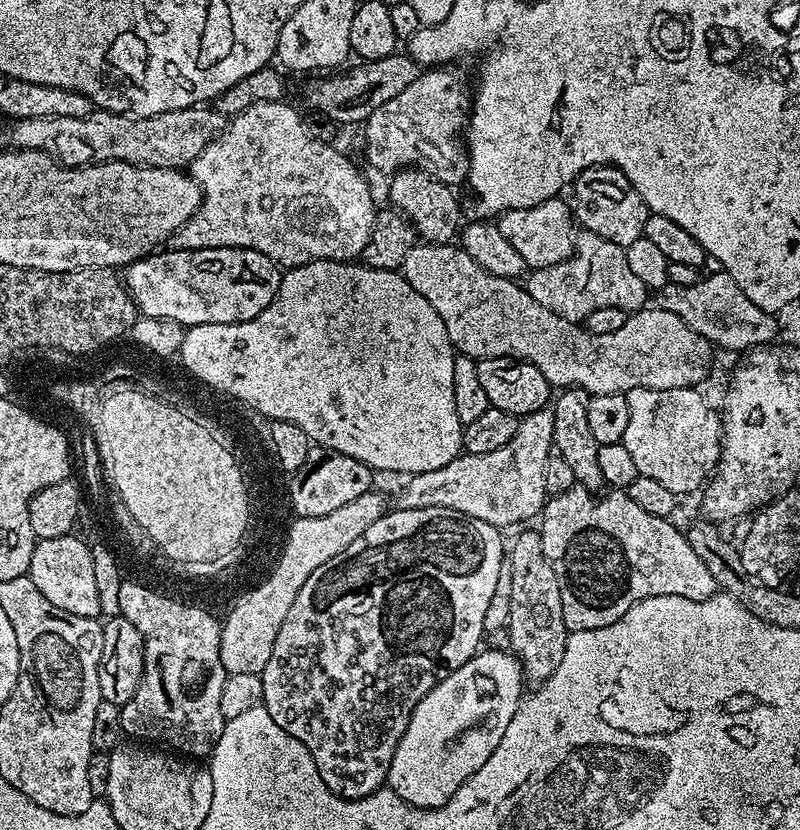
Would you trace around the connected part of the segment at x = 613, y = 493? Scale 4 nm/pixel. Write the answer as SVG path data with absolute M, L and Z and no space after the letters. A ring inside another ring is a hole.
M577 486L566 490L566 494L549 496L545 500L544 510L538 517L542 554L546 554L546 558L554 562L558 586L562 594L562 618L569 633L581 632L582 630L598 630L602 626L610 626L614 622L618 622L618 618L622 618L622 614L626 614L626 610L630 610L635 604L651 596L681 596L691 600L708 600L709 597L717 595L718 589L714 582L714 574L710 574L710 570L706 570L702 558L698 558L698 554L694 554L694 550L690 547L687 535L681 529L679 532L671 524L672 522L671 519L662 516L646 514L646 510L641 510L628 496L627 491L624 490L608 490L603 494L593 494L589 489Z

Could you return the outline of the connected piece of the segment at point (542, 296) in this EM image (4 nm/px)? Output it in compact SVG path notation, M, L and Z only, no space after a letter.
M581 231L576 238L576 247L569 260L558 262L554 266L534 268L527 273L526 287L530 298L538 302L538 306L546 306L546 310L554 310L558 318L584 322L594 310L617 307L628 314L640 311L650 300L650 289L630 270L630 262L626 262L624 249L606 238L598 238L598 234Z

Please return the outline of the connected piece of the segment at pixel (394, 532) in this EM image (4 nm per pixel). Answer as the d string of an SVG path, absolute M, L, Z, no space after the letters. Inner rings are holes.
M393 507L385 511L374 526L366 526L362 538L354 538L342 554L330 558L298 590L298 598L294 598L294 606L290 606L290 614L286 614L286 622L282 622L282 630L278 630L278 638L274 638L274 651L270 653L270 662L266 662L262 678L262 690L264 691L263 706L314 758L318 766L318 774L322 774L322 782L336 796L341 796L344 800L361 800L385 787L390 762L394 758L394 750L406 734L406 726L414 714L414 706L442 682L442 678L449 676L458 666L462 666L476 655L481 647L480 639L486 636L484 630L484 618L486 616L486 606L490 606L490 597L494 594L494 585L498 583L498 570L500 565L506 560L506 544L500 541L501 529L493 524L482 522L478 518L470 518L461 512L446 510L445 508L398 508Z

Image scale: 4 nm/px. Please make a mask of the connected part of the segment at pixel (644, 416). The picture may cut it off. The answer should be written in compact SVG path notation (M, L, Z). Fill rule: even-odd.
M695 387L691 388L675 388L674 390L654 390L653 388L635 388L627 392L628 405L630 406L630 422L626 426L626 434L624 435L623 444L626 450L630 450L632 461L639 475L646 478L655 478L662 486L666 486L666 490L683 494L683 492L699 493L703 489L706 481L716 470L716 464L720 461L720 446L722 443L722 420L710 405L704 401L704 396Z

